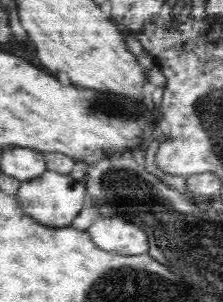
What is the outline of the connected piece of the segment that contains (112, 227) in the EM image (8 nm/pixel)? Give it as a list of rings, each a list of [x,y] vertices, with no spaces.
[[[100,217],[87,231],[93,242],[103,250],[116,252],[123,256],[148,252],[145,233],[121,218]]]

